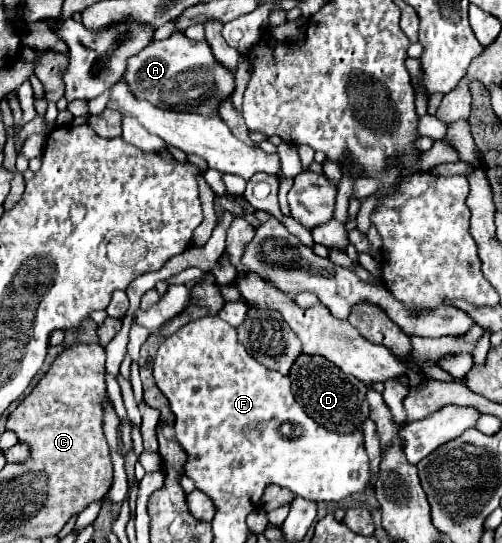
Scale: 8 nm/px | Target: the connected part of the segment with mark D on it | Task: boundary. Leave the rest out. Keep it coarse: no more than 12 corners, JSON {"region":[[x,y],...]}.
{"region":[[299,355],[293,395],[337,433],[369,419],[367,385],[319,355]]}

